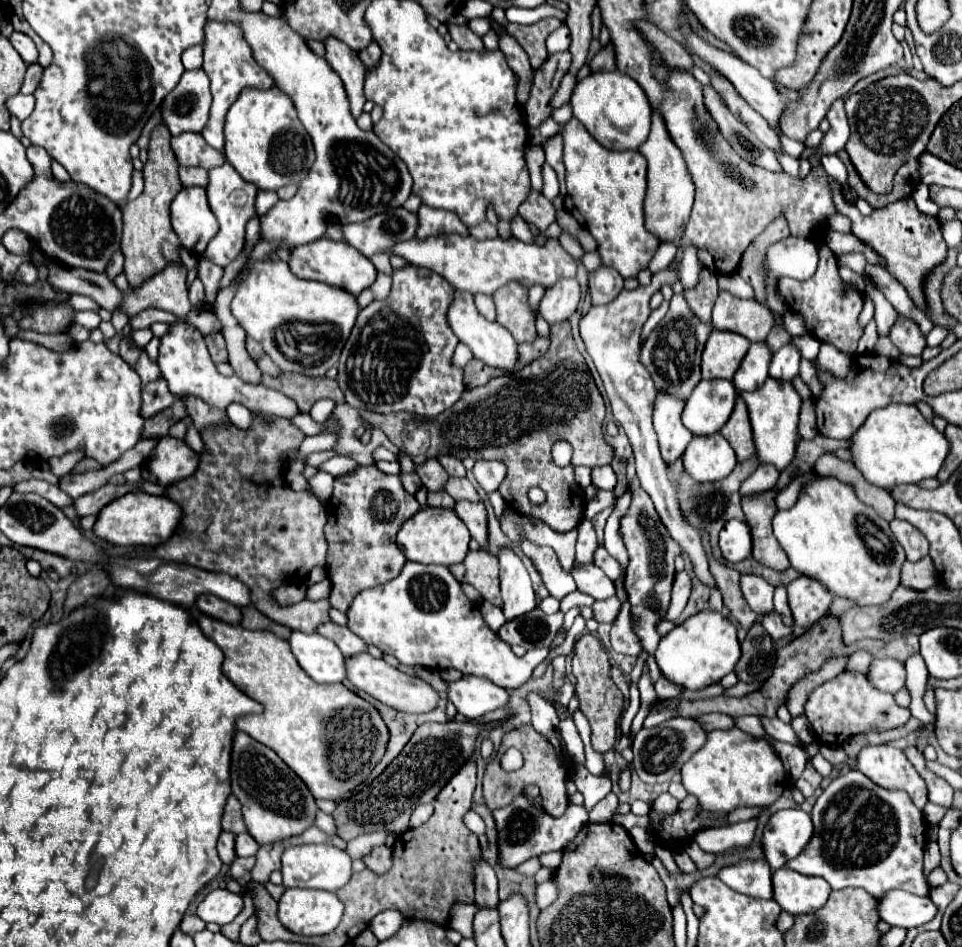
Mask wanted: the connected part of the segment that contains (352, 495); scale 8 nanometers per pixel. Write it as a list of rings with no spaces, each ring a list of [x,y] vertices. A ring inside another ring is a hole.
[[[375,465],[359,467],[353,475],[335,479],[331,503],[327,503],[329,523],[325,527],[329,543],[327,575],[331,579],[329,601],[335,609],[347,613],[359,591],[379,587],[401,573],[407,559],[397,547],[395,535],[419,509],[417,499],[403,489],[401,479],[379,471]]]

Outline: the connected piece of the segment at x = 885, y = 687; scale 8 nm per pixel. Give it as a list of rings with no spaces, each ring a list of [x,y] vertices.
[[[873,659],[867,671],[869,683],[885,693],[897,693],[905,685],[905,667],[891,659]]]

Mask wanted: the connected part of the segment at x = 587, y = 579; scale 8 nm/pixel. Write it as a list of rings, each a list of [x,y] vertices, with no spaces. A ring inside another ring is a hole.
[[[575,563],[571,575],[573,575],[573,579],[577,583],[577,589],[581,593],[587,593],[595,599],[607,599],[607,597],[615,595],[613,581],[591,563],[587,563],[587,565]]]

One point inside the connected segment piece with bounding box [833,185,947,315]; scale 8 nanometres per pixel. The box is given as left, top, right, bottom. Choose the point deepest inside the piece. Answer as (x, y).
(910, 242)

